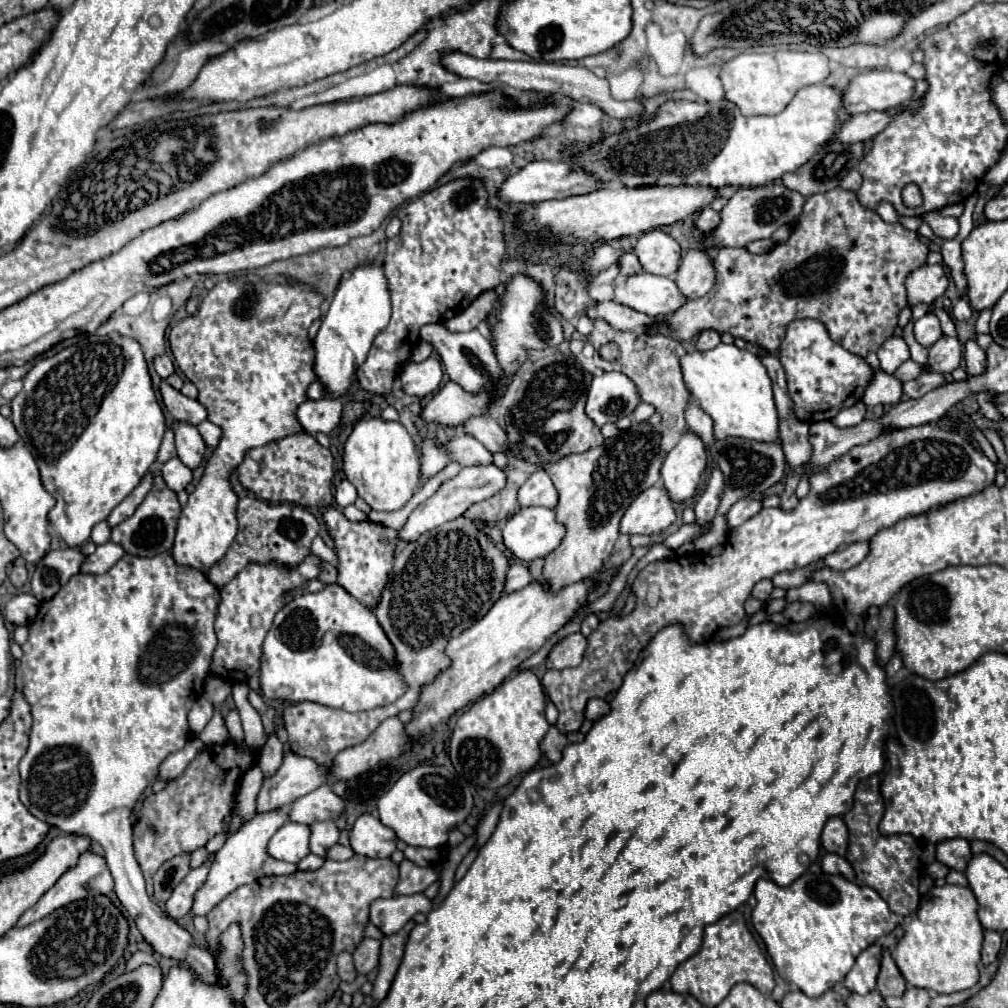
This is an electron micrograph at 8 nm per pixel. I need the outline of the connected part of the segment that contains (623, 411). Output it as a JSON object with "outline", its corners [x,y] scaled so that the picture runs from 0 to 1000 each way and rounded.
{"outline":[[[598,369],[588,375],[582,395],[582,413],[590,421],[612,419],[616,413],[626,413],[636,399],[632,381],[616,369]]]}

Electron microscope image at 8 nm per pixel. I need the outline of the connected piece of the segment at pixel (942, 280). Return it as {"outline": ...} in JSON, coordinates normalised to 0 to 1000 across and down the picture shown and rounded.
{"outline":[[[918,262],[918,264],[910,266],[898,278],[902,304],[908,304],[912,300],[930,298],[939,288],[939,280],[941,280],[941,276],[938,272],[936,262],[926,262],[926,264]]]}

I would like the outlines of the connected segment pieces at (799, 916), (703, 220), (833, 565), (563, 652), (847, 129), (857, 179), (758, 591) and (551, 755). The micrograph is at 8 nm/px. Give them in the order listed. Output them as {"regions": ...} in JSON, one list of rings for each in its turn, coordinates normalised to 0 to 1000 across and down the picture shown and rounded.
{"regions":[[[[801,865],[781,881],[765,873],[753,873],[749,891],[751,899],[745,915],[757,931],[773,968],[805,990],[836,974],[848,950],[888,921],[880,895],[866,881],[854,881],[836,869]]],[[[697,206],[695,208],[695,212],[691,214],[691,226],[693,228],[697,228],[697,230],[707,230],[711,224],[713,224],[713,220],[715,220],[715,214],[707,208],[707,206]]],[[[846,538],[836,548],[826,548],[818,554],[824,565],[842,565],[850,562],[862,550],[862,538]]],[[[576,627],[564,629],[564,631],[561,631],[559,635],[555,635],[547,643],[541,659],[543,659],[543,663],[551,663],[551,665],[574,661],[576,655],[578,655],[580,643],[582,643],[582,635],[580,635],[580,631]]],[[[880,111],[848,113],[848,115],[844,115],[844,119],[840,123],[834,125],[834,129],[830,131],[828,139],[840,141],[840,143],[842,141],[860,141],[862,137],[870,135],[872,131],[876,131],[886,117],[888,115],[884,115]]],[[[844,169],[836,179],[834,179],[834,187],[836,188],[844,188],[844,190],[850,190],[852,188],[852,183],[854,183],[854,175],[850,169]]],[[[755,575],[755,577],[751,577],[751,579],[749,579],[749,583],[747,583],[745,591],[749,591],[749,593],[753,593],[753,595],[761,597],[761,595],[763,595],[763,591],[765,591],[765,587],[767,587],[767,577],[765,577],[765,575]]],[[[547,720],[545,726],[543,726],[543,730],[537,736],[537,742],[539,742],[539,748],[547,756],[555,756],[557,754],[557,744],[561,742],[561,738],[563,738],[563,732],[551,720]]]]}

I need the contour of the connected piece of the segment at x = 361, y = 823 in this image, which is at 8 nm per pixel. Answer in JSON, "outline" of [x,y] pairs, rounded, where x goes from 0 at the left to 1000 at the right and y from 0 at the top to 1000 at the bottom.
{"outline":[[[358,808],[346,827],[352,847],[366,851],[386,851],[394,841],[394,827],[390,821],[378,817],[374,810]]]}

